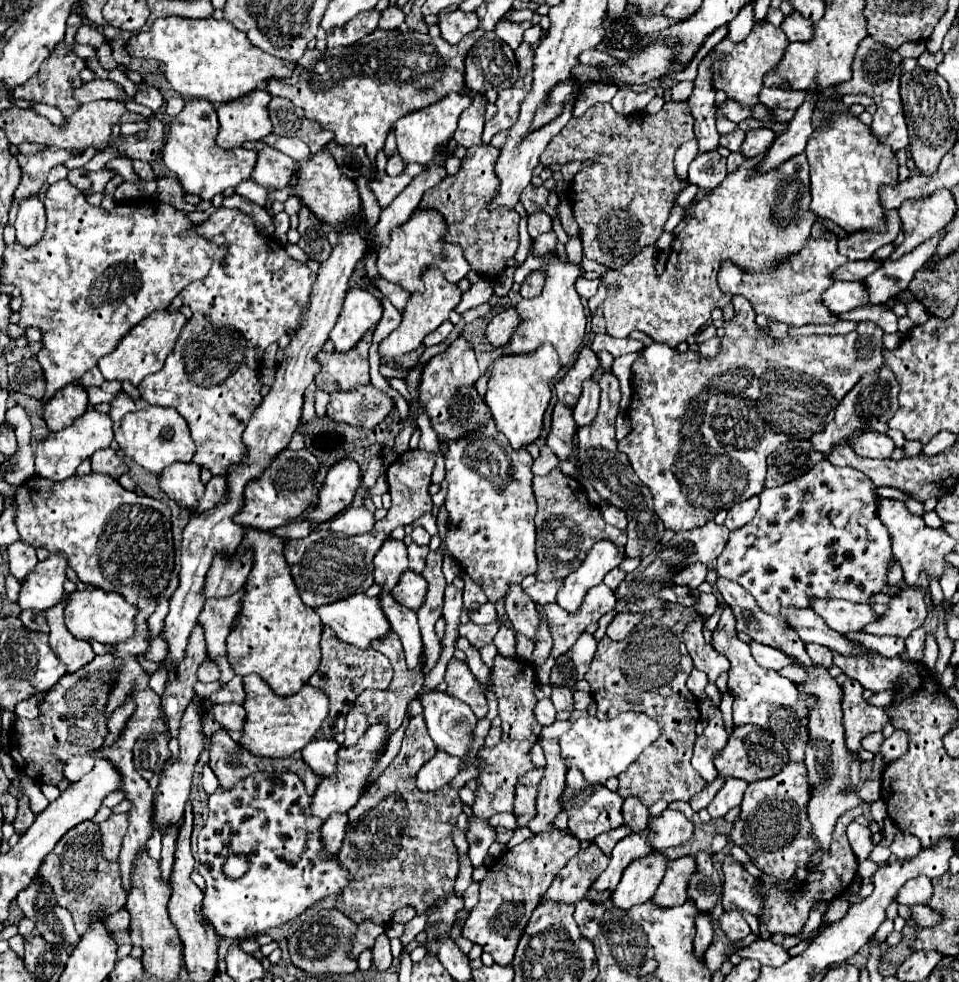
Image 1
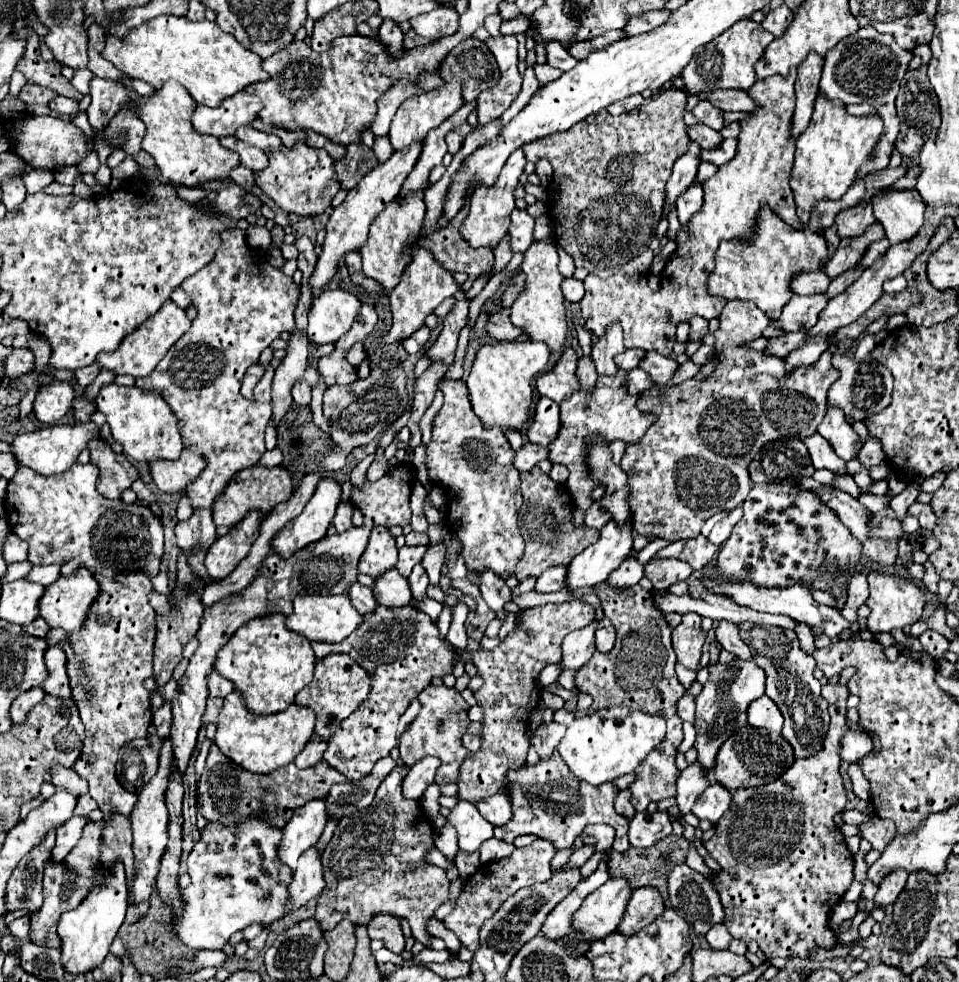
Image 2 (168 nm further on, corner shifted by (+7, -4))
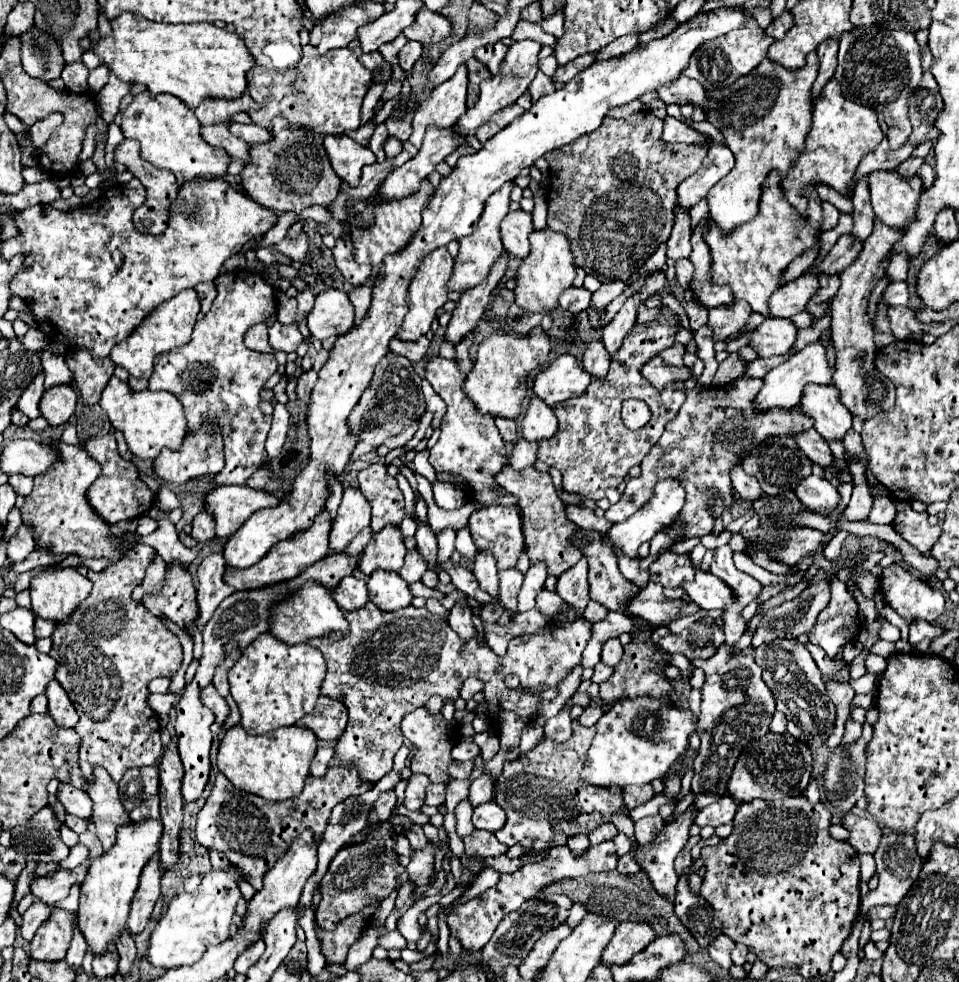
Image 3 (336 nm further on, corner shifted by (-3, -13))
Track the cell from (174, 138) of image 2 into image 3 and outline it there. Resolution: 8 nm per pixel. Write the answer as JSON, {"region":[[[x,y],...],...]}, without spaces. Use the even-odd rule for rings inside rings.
{"region":[[[150,92],[136,94],[122,114],[122,134],[140,142],[142,160],[160,170],[170,170],[176,176],[178,186],[196,176],[224,176],[230,156],[216,146],[210,146],[200,136],[200,122],[194,112],[186,108],[182,100],[172,94],[152,96]]]}

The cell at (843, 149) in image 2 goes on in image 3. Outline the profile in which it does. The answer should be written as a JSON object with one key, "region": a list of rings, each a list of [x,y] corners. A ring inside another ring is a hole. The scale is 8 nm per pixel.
{"region":[[[832,78],[814,100],[812,128],[806,136],[804,152],[800,152],[800,156],[794,160],[794,166],[788,170],[788,176],[780,184],[788,204],[792,204],[800,214],[806,212],[808,200],[802,196],[802,188],[806,184],[828,184],[840,194],[848,196],[856,166],[860,164],[862,156],[866,156],[882,142],[882,138],[884,134],[876,122],[876,112],[846,100],[840,92],[840,84]]]}

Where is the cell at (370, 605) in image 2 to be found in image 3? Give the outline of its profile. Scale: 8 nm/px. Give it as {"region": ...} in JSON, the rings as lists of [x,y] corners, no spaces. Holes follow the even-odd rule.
{"region":[[[346,576],[332,590],[332,598],[336,598],[336,604],[340,604],[340,608],[344,608],[344,610],[362,608],[368,602],[366,582],[356,578],[356,576]]]}

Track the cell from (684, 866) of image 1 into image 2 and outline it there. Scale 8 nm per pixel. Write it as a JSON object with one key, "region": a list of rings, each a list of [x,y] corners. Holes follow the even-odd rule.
{"region":[[[638,887],[632,893],[624,919],[618,925],[618,931],[624,935],[634,935],[642,927],[646,927],[646,923],[652,923],[654,917],[662,915],[664,909],[664,899],[656,887]]]}

